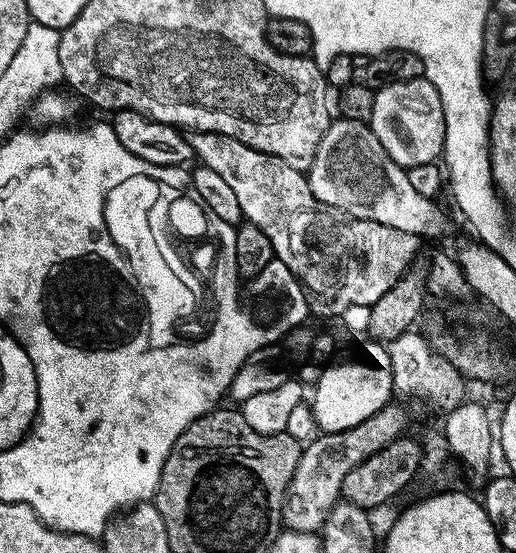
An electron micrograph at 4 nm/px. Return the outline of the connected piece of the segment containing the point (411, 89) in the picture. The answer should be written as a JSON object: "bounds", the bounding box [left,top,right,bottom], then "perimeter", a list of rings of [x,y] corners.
{"bounds":[370,80,444,169],"perimeter":[[[407,80],[406,82],[394,82],[385,88],[375,89],[372,98],[372,119],[370,127],[374,138],[382,146],[382,150],[402,169],[410,169],[422,166],[423,163],[433,162],[441,155],[443,150],[444,122],[442,106],[438,98],[438,90],[429,80]]]}

